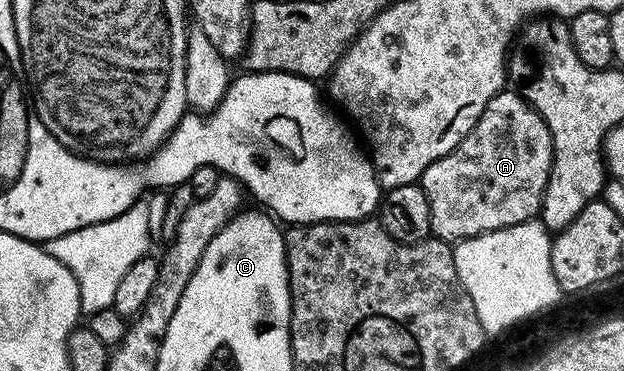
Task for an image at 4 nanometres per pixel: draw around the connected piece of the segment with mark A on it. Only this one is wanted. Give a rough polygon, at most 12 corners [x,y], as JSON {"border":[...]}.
{"border":[[502,90],[419,183],[432,235],[534,219],[553,139]]}

